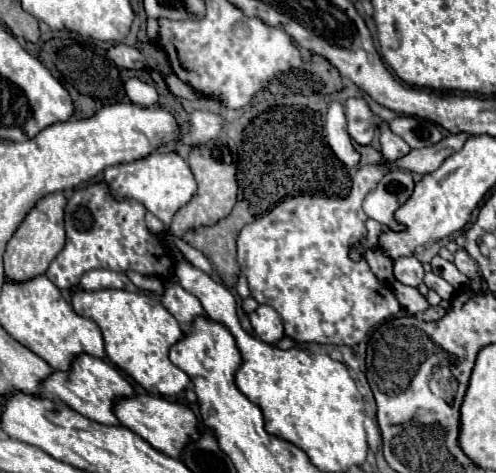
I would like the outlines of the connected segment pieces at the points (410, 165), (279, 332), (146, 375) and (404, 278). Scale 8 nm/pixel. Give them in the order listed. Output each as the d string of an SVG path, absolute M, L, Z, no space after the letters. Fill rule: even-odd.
M461 132L451 134L433 146L411 150L407 156L393 162L391 166L397 166L397 168L409 170L409 172L417 172L417 174L429 174L429 172L437 170L437 166L441 166L441 162L445 158L449 158L451 154L461 150L461 146L465 144L467 138L469 138L469 134L461 134Z
M263 304L255 312L251 312L249 320L251 320L251 326L253 326L257 338L261 338L267 344L275 344L285 336L279 312L267 304Z
M75 290L71 306L79 316L91 318L101 328L109 360L129 374L153 396L175 396L189 384L189 376L169 360L169 348L183 336L177 320L163 304L145 294L125 290Z
M407 256L407 258L397 258L393 262L393 274L395 280L399 280L401 284L407 286L419 286L423 282L423 266L415 256Z

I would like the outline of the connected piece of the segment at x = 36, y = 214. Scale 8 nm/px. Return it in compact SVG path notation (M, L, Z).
M61 192L49 194L41 198L35 208L25 216L13 238L7 242L5 252L5 278L9 282L25 282L35 276L45 274L49 268L49 262L63 250L65 246L65 230L63 230L63 208L65 208L65 196Z

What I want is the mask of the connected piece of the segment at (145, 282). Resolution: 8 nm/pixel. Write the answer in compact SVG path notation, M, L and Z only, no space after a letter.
M125 272L129 276L129 280L139 288L139 290L149 290L153 294L161 294L163 292L163 284L153 278L153 276L143 276L143 274L137 274L137 272Z

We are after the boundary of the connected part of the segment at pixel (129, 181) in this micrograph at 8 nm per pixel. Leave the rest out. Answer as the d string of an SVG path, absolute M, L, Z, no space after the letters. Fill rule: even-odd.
M151 152L149 156L133 160L133 162L109 166L105 170L105 182L115 198L119 200L133 198L141 202L151 214L163 220L165 226L171 224L173 214L181 206L185 206L197 192L197 182L193 178L193 172L189 164L177 152Z

